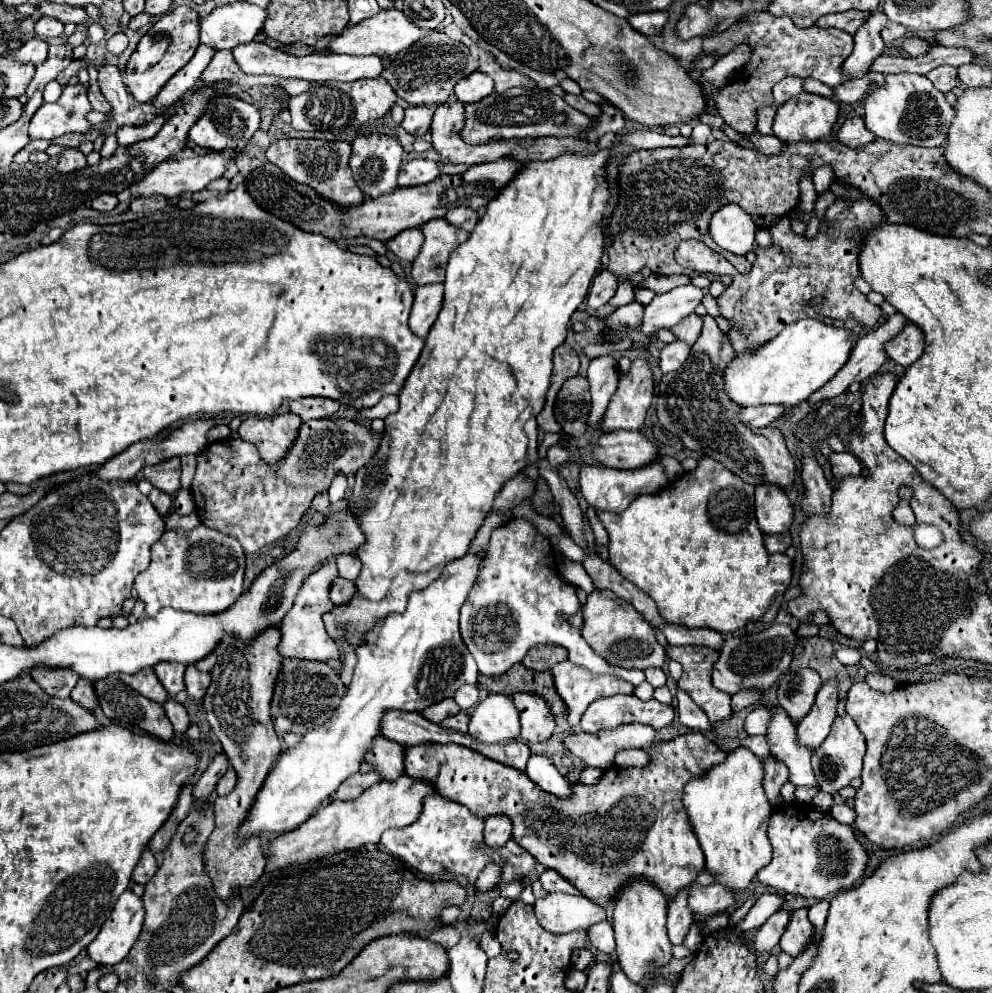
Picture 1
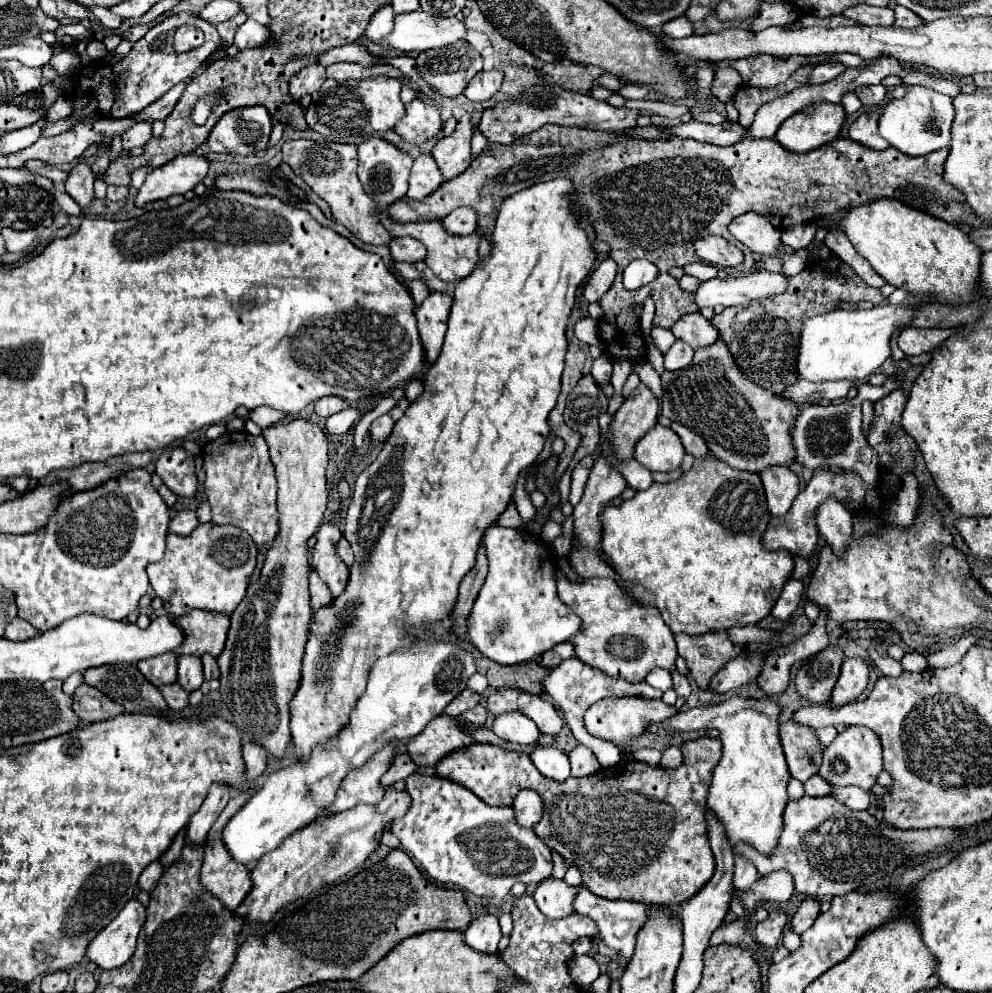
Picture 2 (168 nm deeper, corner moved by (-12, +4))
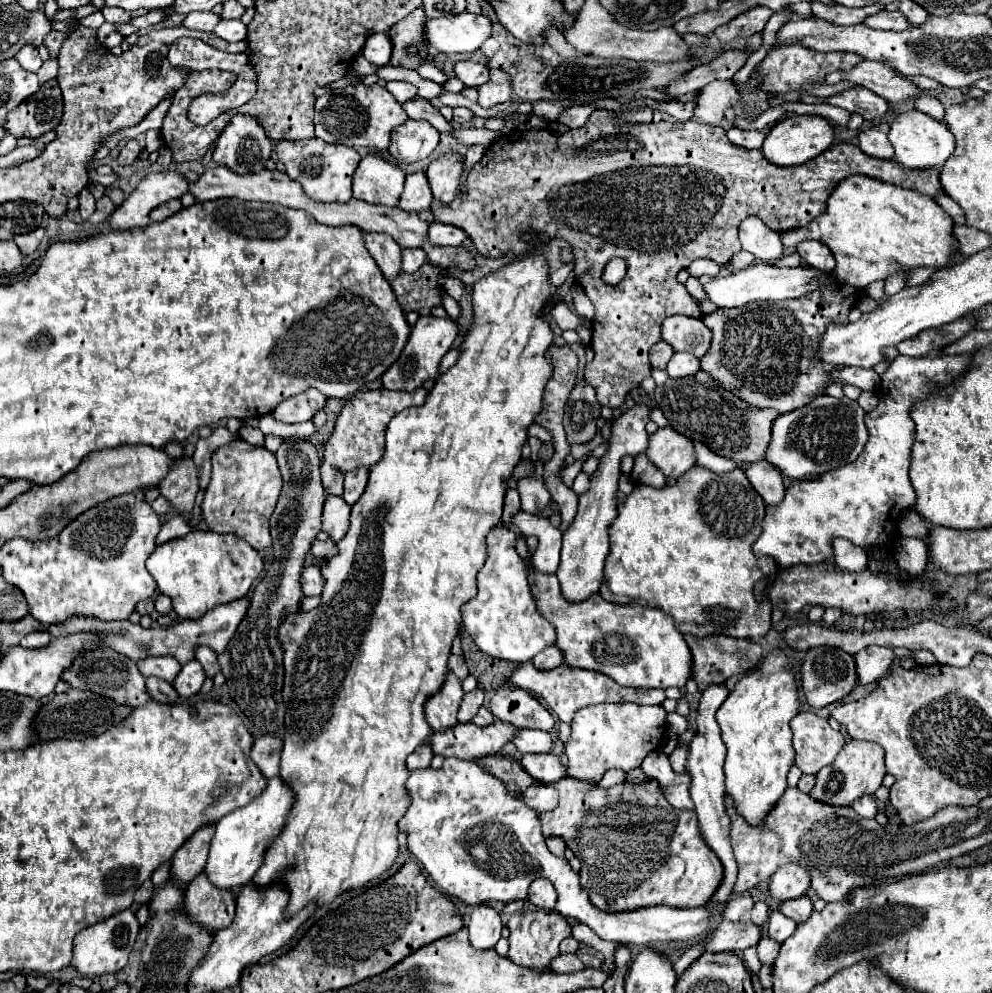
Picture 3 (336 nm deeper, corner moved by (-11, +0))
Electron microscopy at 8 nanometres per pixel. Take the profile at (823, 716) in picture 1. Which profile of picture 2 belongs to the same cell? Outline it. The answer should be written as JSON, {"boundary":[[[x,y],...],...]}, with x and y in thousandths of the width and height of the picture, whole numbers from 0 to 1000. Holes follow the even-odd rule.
{"boundary":[[[858,661],[858,663],[850,665],[848,681],[844,685],[844,691],[842,691],[840,703],[838,703],[842,713],[848,709],[854,709],[854,707],[860,707],[874,693],[876,675],[878,675],[878,669],[870,661]]]}

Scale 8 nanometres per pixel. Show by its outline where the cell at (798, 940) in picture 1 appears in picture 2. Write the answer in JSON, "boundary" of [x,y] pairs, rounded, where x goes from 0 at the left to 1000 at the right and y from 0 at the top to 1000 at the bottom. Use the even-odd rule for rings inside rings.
{"boundary":[[[814,904],[807,908],[807,912],[803,914],[803,918],[797,924],[797,937],[801,937],[803,941],[809,941],[814,935],[818,935],[818,931],[822,928],[822,924],[826,922],[826,906],[822,904]]]}

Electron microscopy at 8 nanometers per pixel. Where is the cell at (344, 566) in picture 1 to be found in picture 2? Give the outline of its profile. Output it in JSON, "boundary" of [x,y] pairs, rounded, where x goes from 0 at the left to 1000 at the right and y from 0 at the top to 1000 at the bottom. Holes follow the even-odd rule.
{"boundary":[[[344,542],[344,546],[340,546],[340,550],[338,550],[338,556],[342,558],[342,562],[352,570],[354,566],[356,566],[356,558],[354,558],[354,548],[348,544],[348,542]]]}

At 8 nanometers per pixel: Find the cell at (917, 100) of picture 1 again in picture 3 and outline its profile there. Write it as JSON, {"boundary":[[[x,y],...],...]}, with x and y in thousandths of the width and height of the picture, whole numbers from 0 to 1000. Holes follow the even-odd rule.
{"boundary":[[[915,111],[911,115],[905,115],[901,123],[897,125],[895,139],[903,151],[901,161],[907,163],[913,169],[946,169],[956,161],[956,157],[962,153],[962,135],[954,127],[952,121],[944,121],[931,113]]]}

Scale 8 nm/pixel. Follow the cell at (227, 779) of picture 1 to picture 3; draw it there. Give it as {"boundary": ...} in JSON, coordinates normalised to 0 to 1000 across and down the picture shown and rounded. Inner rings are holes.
{"boundary":[[[264,741],[254,749],[252,763],[262,773],[268,785],[280,781],[282,757],[284,757],[284,745],[278,741]]]}

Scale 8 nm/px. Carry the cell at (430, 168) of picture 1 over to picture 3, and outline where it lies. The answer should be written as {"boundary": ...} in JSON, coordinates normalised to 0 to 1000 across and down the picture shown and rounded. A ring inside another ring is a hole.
{"boundary":[[[417,173],[409,177],[407,183],[407,193],[403,199],[403,209],[411,213],[427,213],[435,205],[435,195],[431,187],[429,173]]]}

